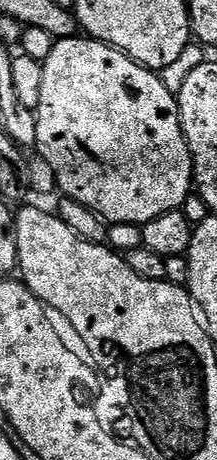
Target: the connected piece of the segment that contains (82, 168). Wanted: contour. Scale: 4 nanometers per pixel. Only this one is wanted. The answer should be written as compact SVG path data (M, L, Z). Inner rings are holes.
M72 37L56 42L53 53L42 63L45 69L45 81L41 85L41 105L35 112L37 117L37 141L35 147L41 158L53 169L53 173L59 182L58 190L68 199L75 199L81 205L85 205L90 211L94 211L100 219L108 224L113 223L137 223L145 224L153 221L153 217L161 217L170 211L178 211L183 202L193 193L193 180L195 178L195 166L191 160L191 150L183 136L183 126L179 120L179 101L177 95L165 87L160 76L148 67L142 67L140 63L132 61L125 52L119 51L108 43L101 43L98 39L90 37Z

